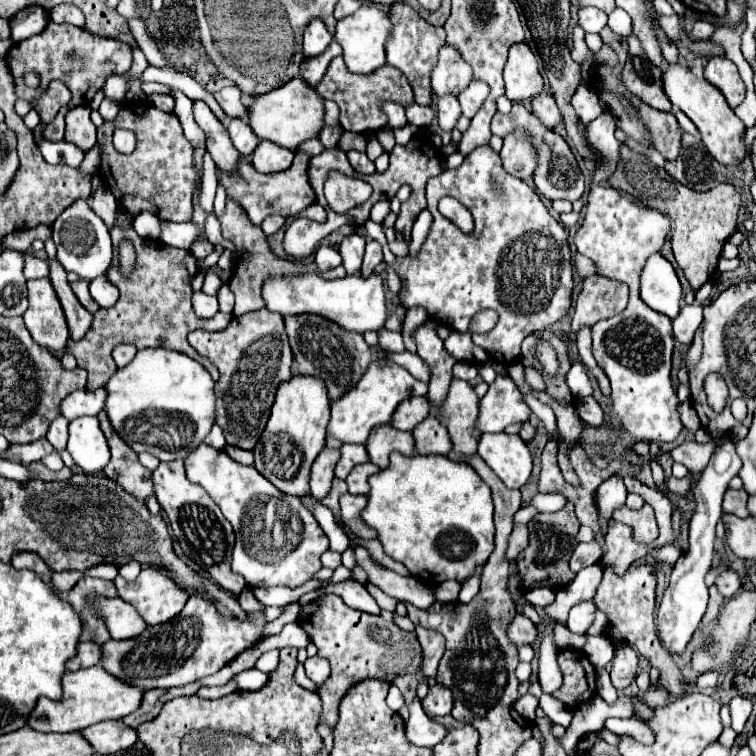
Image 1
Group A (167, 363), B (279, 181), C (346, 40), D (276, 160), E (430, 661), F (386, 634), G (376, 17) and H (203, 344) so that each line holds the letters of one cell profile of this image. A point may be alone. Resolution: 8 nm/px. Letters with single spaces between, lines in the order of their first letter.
A
B
C G
D
E
F
H

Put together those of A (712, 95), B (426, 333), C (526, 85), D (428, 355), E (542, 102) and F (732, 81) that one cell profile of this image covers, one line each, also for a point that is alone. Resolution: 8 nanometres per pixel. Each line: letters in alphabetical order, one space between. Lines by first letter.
A
B D
C
E
F

